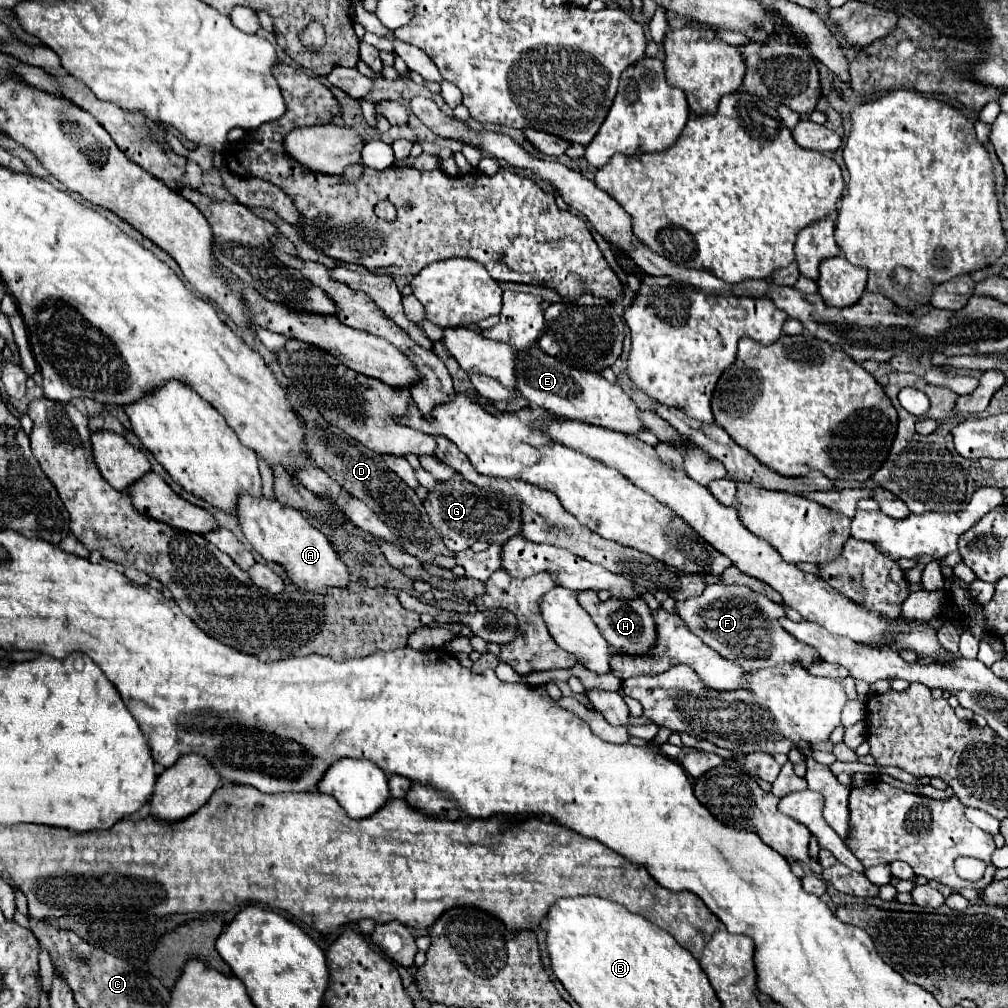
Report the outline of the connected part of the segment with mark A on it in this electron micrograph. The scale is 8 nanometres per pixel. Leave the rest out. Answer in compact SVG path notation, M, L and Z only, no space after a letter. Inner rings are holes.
M240 495L238 501L238 521L250 545L272 563L284 567L288 579L302 591L324 593L332 587L346 589L350 583L350 571L334 551L332 543L320 533L316 527L310 525L304 515L292 507L284 507L280 501L270 499L254 499L250 495Z

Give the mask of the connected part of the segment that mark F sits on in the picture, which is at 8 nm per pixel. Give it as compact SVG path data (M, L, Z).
M718 583L708 585L702 595L676 603L676 615L680 615L684 625L708 647L712 647L724 659L738 663L744 671L758 671L778 663L800 663L804 669L808 669L820 661L814 647L798 641L778 623L782 617L786 617L784 607L770 601L766 595L754 593L750 587Z

